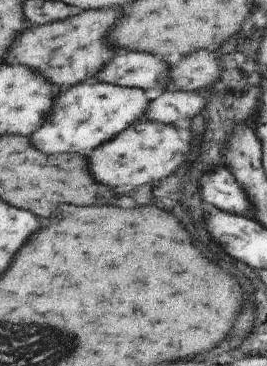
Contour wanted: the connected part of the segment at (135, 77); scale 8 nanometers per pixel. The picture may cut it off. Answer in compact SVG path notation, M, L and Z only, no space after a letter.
M117 51L113 59L109 59L109 63L105 63L105 67L101 67L101 71L97 71L89 81L142 90L157 87L163 91L167 76L167 65L153 55Z

